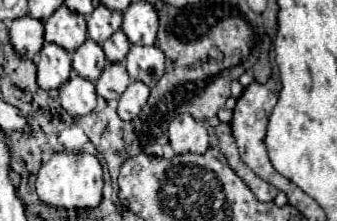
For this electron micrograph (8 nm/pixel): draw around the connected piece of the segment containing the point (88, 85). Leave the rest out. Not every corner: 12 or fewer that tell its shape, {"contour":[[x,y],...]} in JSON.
{"contour":[[73,73],[59,87],[63,109],[87,115],[97,101],[95,83]]}

